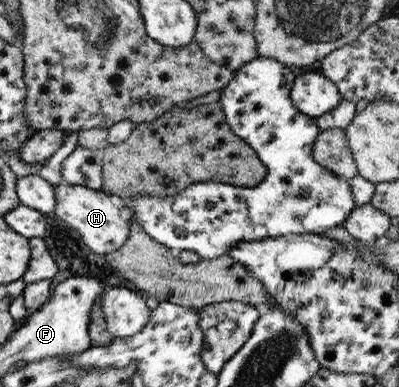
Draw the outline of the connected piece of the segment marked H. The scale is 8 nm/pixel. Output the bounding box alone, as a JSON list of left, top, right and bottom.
[54,183,130,254]

